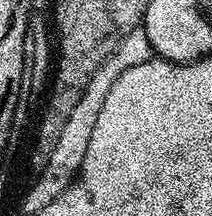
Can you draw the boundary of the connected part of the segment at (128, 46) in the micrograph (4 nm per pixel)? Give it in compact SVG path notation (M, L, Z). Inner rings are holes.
M144 29L130 32L130 36L123 44L118 44L118 48L114 48L114 52L102 64L102 68L98 68L98 72L94 72L94 76L90 79L90 84L86 84L86 92L82 92L82 100L78 100L78 104L74 104L74 108L70 114L78 116L78 126L72 126L72 118L68 118L68 130L64 130L64 138L60 138L60 145L56 146L56 154L52 154L52 162L48 162L48 170L42 168L43 175L38 179L38 185L42 190L46 190L46 198L50 196L50 200L58 200L58 196L62 196L64 190L56 190L56 186L67 188L72 185L72 181L76 179L76 175L80 172L80 165L86 156L86 147L90 144L90 132L94 132L94 123L98 121L98 112L102 108L102 103L106 101L106 96L110 92L114 80L118 80L118 76L122 76L122 72L126 72L126 68L134 68L134 64L146 64L146 60L150 60L154 56L154 51L150 40Z

